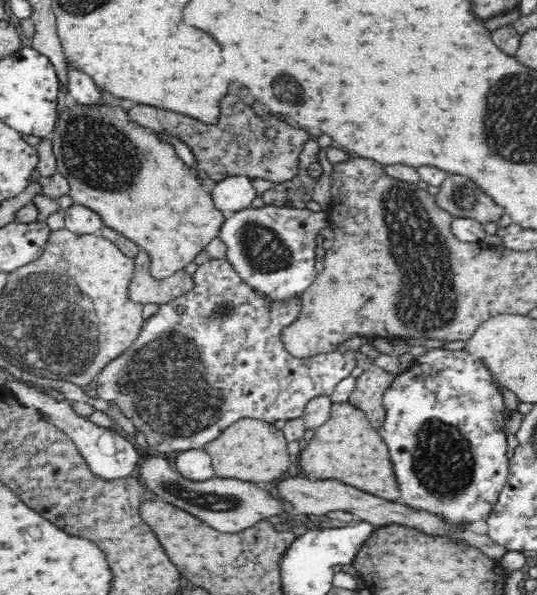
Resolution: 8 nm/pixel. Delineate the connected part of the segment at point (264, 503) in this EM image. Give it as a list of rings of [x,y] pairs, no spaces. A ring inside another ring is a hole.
[[[165,455],[145,459],[140,466],[140,479],[148,493],[154,493],[157,499],[177,506],[205,521],[213,529],[225,533],[243,531],[253,527],[255,523],[267,521],[273,515],[284,513],[283,509],[285,509],[283,498],[273,494],[269,487],[261,489],[253,482],[219,476],[203,482],[189,481],[169,464]],[[227,505],[233,505],[233,507],[227,507]]]

